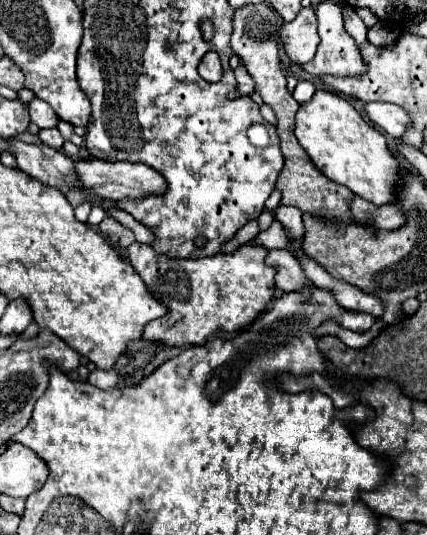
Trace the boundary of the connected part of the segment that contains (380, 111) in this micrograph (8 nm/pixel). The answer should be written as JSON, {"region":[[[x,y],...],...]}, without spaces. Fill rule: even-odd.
{"region":[[[366,103],[364,111],[366,111],[366,117],[376,127],[380,127],[382,131],[386,131],[388,135],[392,135],[396,139],[400,139],[402,133],[410,127],[410,117],[398,105],[392,105],[392,103]]]}

